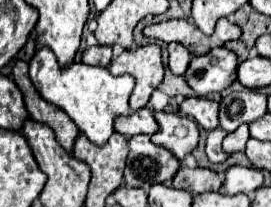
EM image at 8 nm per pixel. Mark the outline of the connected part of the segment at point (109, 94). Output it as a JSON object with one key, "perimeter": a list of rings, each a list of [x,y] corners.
{"perimeter":[[[40,47],[30,59],[30,79],[38,93],[46,101],[64,109],[78,129],[96,145],[104,145],[114,133],[114,117],[130,113],[128,99],[134,89],[132,75],[116,77],[108,73],[106,67],[92,67],[86,63],[70,63],[62,69],[52,51],[48,51],[48,47]]]}

